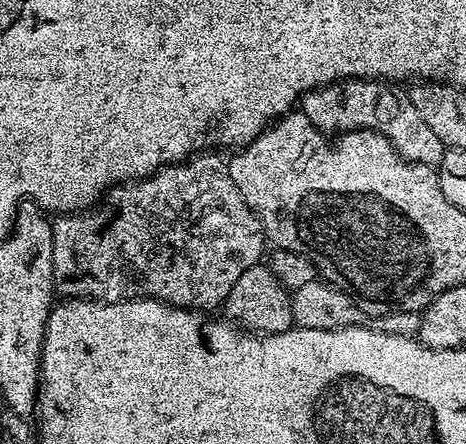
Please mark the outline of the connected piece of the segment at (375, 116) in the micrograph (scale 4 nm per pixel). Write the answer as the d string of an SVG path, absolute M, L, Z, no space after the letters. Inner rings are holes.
M348 77L346 81L334 81L331 85L310 89L301 99L301 111L324 135L338 135L354 129L368 129L385 135L385 139L389 139L389 143L393 143L396 151L407 161L435 167L443 157L445 147L441 139L437 139L436 133L425 124L425 118L418 113L417 107L413 107L410 92L395 83L372 81L370 77Z

